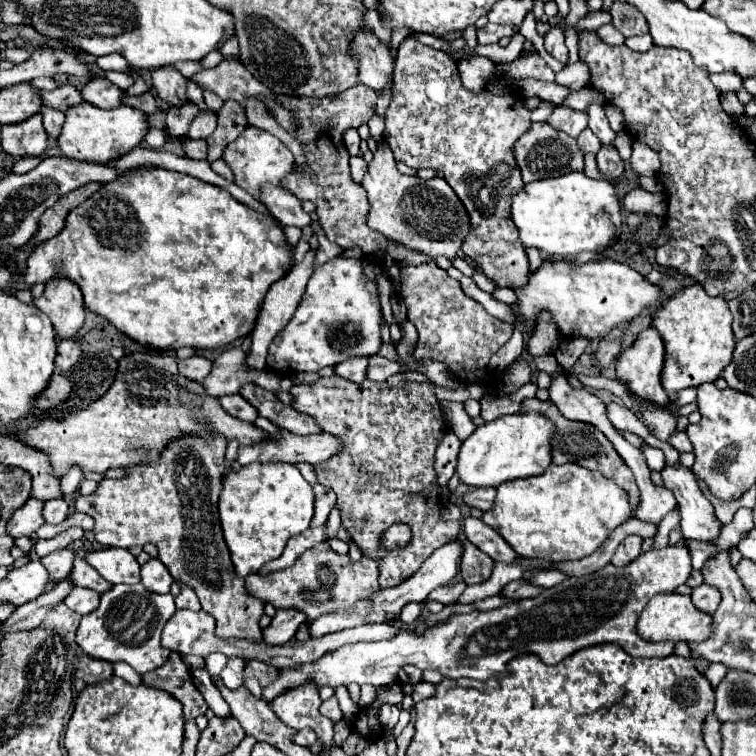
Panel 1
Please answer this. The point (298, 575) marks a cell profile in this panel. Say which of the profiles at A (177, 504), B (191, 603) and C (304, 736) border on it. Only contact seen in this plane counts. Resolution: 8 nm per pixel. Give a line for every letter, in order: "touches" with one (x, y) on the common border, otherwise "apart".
A: touches (251, 593)
B: apart
C: apart

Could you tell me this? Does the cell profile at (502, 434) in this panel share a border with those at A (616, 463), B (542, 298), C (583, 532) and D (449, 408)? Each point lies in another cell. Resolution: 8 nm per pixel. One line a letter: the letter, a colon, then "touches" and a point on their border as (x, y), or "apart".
A: touches (553, 430)
B: apart
C: touches (524, 477)
D: touches (469, 434)

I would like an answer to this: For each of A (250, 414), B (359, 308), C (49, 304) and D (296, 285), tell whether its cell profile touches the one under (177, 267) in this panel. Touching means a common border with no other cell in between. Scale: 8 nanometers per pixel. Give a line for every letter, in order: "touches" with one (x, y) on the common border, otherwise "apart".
A: apart
B: apart
C: touches (75, 283)
D: touches (265, 296)

